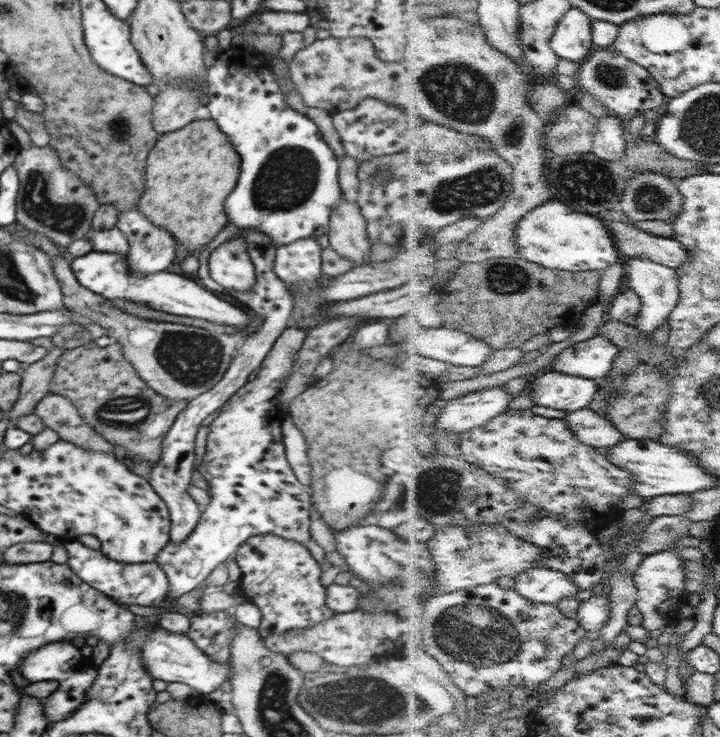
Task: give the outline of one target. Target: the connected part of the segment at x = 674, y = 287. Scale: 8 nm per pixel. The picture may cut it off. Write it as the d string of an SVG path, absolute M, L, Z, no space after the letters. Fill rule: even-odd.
M647 258L629 259L629 280L631 288L637 290L643 299L643 309L639 316L639 326L645 332L645 339L653 336L680 304L682 299L681 274L677 268L663 265L662 263Z

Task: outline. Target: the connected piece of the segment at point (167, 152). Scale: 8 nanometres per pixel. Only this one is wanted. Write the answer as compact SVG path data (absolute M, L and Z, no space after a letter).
M195 119L186 128L164 134L148 154L146 190L140 212L156 226L174 234L176 242L196 253L226 226L224 200L240 174L240 156L214 119Z

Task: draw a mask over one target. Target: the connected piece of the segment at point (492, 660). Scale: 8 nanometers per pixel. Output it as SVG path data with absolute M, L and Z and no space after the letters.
M492 582L430 597L424 608L421 636L424 655L438 659L440 669L467 696L480 696L492 688L514 692L518 686L523 686L529 695L535 695L540 684L560 672L564 658L576 650L576 646L588 636L588 630L581 626L578 618L566 616L559 605L536 602L526 598L517 588L505 590L500 584Z

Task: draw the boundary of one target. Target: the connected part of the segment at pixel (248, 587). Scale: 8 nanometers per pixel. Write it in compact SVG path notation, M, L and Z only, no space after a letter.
M264 534L248 538L248 541L236 550L236 563L242 571L238 593L247 596L246 600L255 604L261 612L261 624L258 628L262 640L270 635L288 631L306 631L328 620L335 612L326 604L327 588L320 583L323 568L314 560L306 546L286 540L278 535Z

